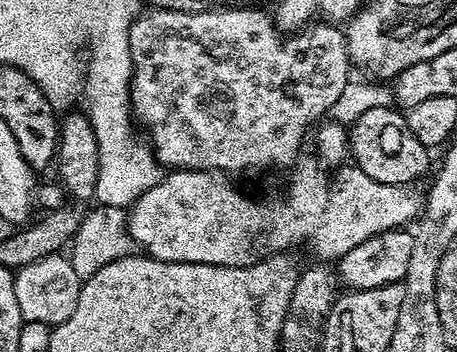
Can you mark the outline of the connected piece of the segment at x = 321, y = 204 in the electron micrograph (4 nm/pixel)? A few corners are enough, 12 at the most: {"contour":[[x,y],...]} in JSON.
{"contour":[[313,158],[285,202],[173,170],[133,203],[160,262],[329,264],[423,210],[412,189]]}

